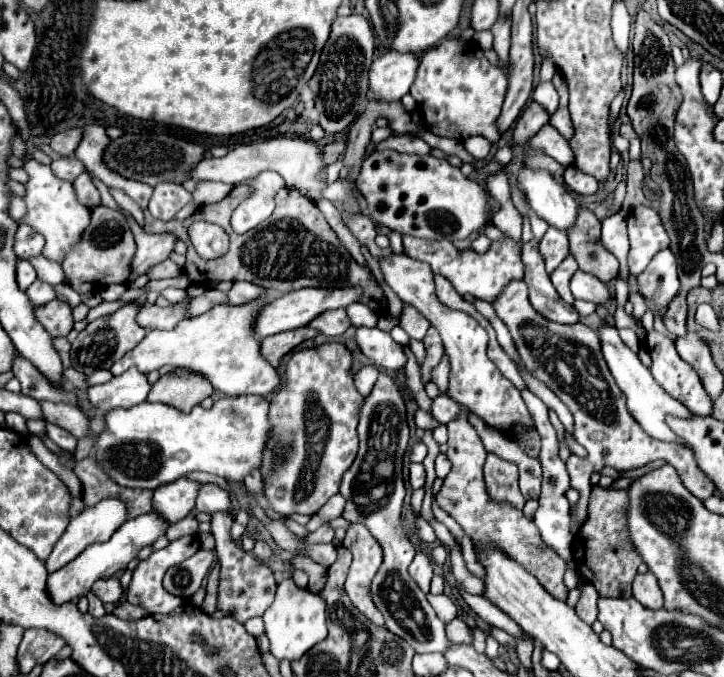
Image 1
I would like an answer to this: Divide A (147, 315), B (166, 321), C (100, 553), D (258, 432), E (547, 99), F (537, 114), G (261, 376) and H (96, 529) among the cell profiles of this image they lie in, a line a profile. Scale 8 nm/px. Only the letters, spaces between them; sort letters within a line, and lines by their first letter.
A B
C
D
E
F
G
H

